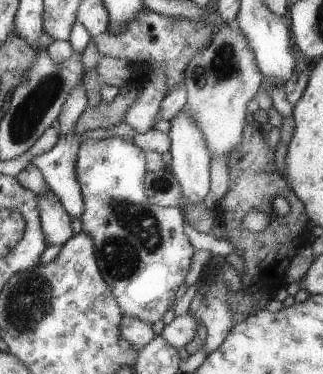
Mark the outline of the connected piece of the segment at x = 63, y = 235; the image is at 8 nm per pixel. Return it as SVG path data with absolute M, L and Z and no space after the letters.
M52 191L42 192L38 198L38 214L46 246L62 246L74 233L69 214L62 208Z

